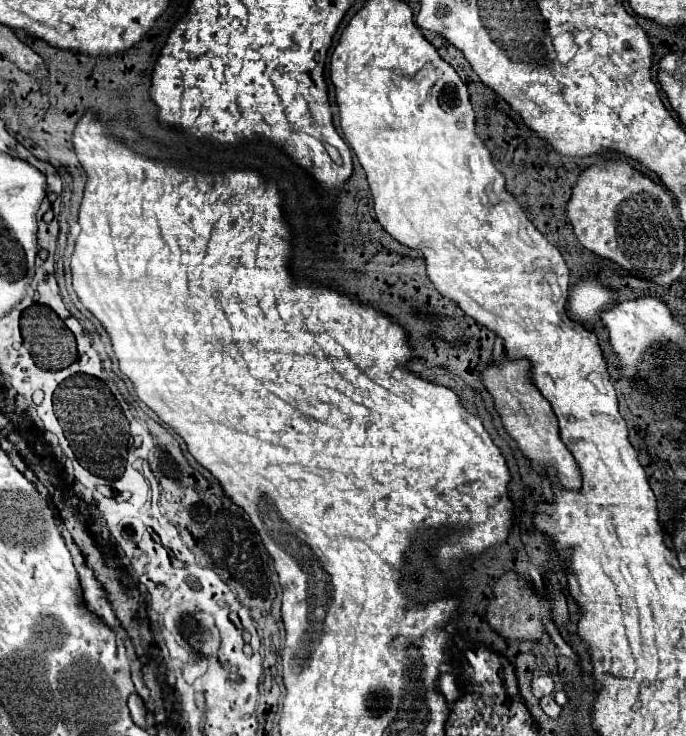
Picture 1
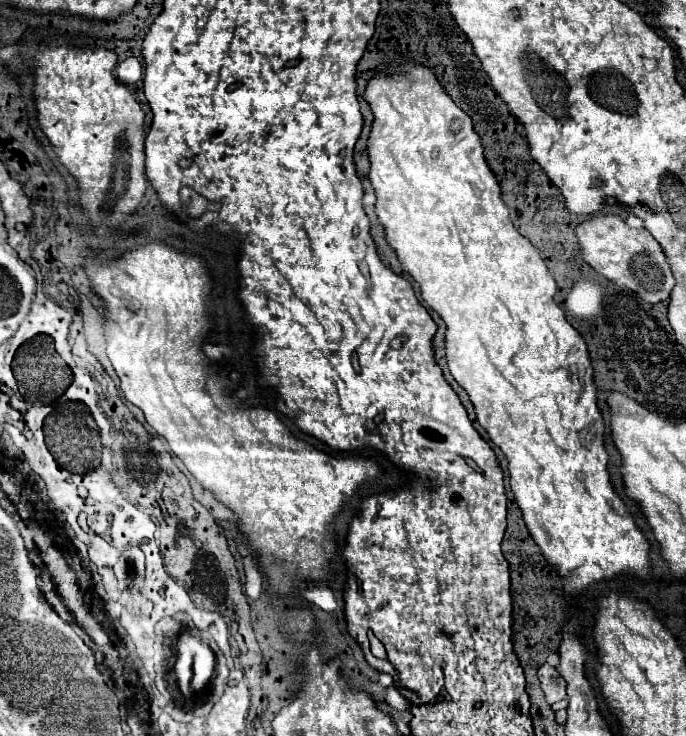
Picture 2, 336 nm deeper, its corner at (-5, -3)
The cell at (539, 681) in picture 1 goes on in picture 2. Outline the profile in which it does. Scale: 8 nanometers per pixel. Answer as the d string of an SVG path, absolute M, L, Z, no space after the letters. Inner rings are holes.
M548 662L542 664L542 668L538 668L538 678L540 678L548 704L554 704L554 702L566 698L566 682L552 664L548 664Z

